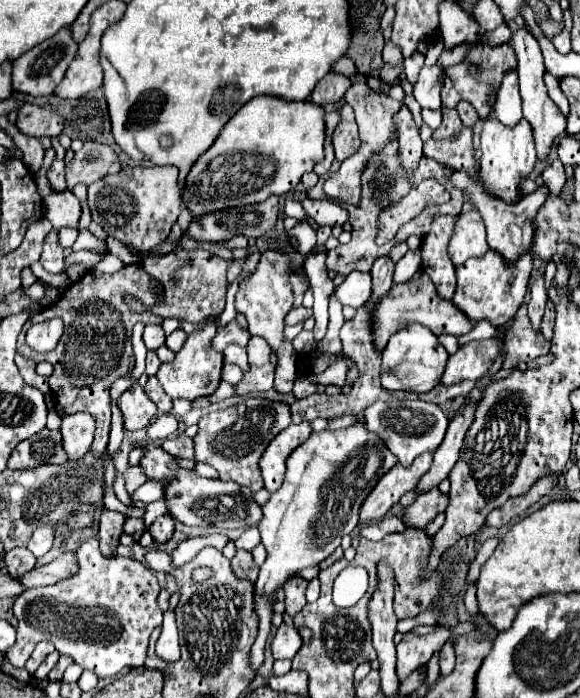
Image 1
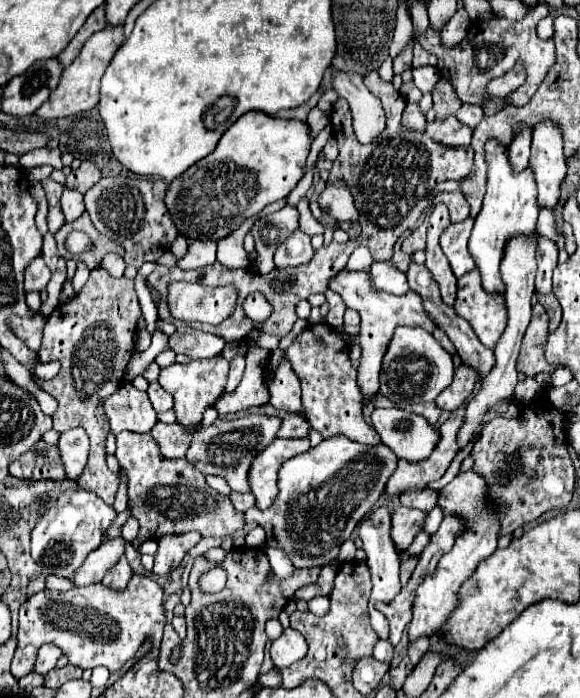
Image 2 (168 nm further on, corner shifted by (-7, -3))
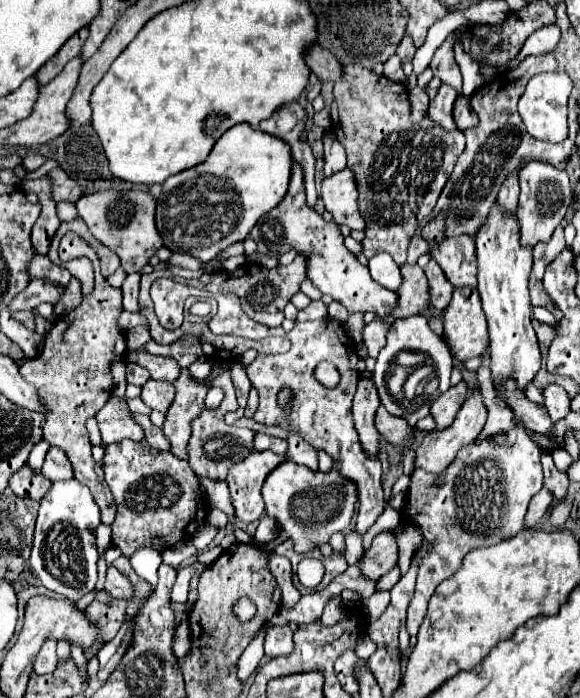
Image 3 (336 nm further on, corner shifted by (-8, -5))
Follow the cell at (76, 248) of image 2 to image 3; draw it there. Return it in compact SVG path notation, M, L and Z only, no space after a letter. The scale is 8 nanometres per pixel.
M67 232L59 245L59 257L63 262L77 256L87 256L95 266L95 290L83 298L83 302L63 318L57 318L51 332L45 338L45 346L37 358L21 366L21 376L33 384L39 392L39 400L47 404L47 416L43 424L43 438L51 446L59 446L69 456L75 480L89 486L95 502L101 508L103 524L111 524L115 518L115 500L107 482L103 480L103 468L91 456L91 442L87 436L85 422L103 408L113 392L111 364L115 360L127 360L127 336L119 326L123 312L123 292L113 288L101 276L101 264L95 250L75 232Z

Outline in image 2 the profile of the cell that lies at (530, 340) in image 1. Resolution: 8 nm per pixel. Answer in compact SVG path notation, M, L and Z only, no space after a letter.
M548 314L532 316L530 326L524 334L522 350L516 362L516 368L526 376L536 376L538 372L552 372L554 366L544 360L544 346L548 334Z

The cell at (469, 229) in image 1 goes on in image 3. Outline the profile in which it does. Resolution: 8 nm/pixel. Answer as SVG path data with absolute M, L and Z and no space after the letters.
M471 236L445 238L439 248L431 252L431 258L443 268L447 280L453 286L475 286L477 264L475 264L475 242Z

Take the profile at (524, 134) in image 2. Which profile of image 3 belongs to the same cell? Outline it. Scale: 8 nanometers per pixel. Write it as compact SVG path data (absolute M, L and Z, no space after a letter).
M519 170L511 172L511 174L505 178L505 182L503 182L501 190L499 190L499 204L507 206L509 210L515 208L517 198L519 198L519 174L517 174L517 172L519 172Z

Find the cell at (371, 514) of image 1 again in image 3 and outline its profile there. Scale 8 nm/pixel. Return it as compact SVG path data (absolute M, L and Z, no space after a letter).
M473 392L473 394L465 400L465 404L463 404L461 410L457 412L457 416L455 416L455 420L453 420L453 424L451 424L449 428L427 432L427 434L417 442L417 446L415 446L415 450L417 450L415 470L417 470L417 468L423 468L425 472L431 472L431 474L443 472L443 470L455 460L457 452L459 452L463 446L471 444L471 442L477 438L477 434L479 434L479 432L483 430L483 426L485 426L485 420L487 420L487 410L485 410L485 404L483 404L483 400L481 400L481 392Z

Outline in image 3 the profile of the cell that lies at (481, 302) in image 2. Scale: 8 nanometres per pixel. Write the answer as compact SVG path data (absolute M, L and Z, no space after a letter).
M471 286L455 288L445 316L445 342L457 360L481 356L487 350L487 320L483 316L479 292Z

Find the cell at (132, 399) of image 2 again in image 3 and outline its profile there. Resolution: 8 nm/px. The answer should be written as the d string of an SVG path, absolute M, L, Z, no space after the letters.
M111 396L95 418L105 444L113 444L123 438L143 440L143 428L139 428L139 422L135 422L127 402L119 396Z

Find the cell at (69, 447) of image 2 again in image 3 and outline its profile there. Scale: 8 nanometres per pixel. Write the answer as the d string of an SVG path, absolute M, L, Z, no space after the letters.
M49 448L47 456L45 456L45 464L43 464L43 476L47 476L53 482L59 480L73 480L73 472L71 472L71 462L67 460L67 454L61 448Z

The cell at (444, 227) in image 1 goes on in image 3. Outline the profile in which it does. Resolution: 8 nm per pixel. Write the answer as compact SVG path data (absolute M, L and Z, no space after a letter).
M429 260L429 264L425 266L425 274L431 286L431 304L437 312L443 312L451 302L453 286L447 280L447 276L443 276L443 270L435 264L435 260Z

